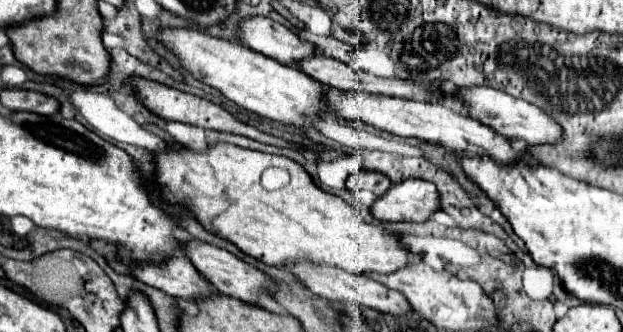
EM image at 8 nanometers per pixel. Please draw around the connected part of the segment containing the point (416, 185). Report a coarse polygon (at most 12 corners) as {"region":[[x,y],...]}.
{"region":[[408,178],[378,196],[380,222],[424,222],[438,210],[432,182]]}

